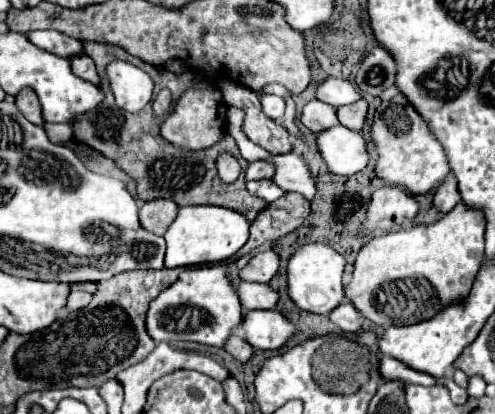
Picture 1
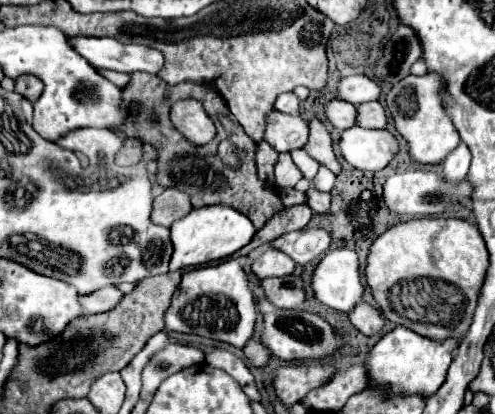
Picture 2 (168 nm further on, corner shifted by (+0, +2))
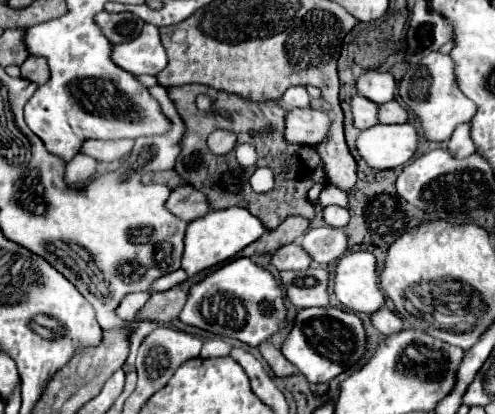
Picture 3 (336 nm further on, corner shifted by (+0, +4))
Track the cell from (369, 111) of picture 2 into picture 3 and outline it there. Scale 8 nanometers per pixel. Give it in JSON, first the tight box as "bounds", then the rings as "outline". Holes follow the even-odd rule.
{"bounds":[378,101,408,123],"outline":[[[390,101],[378,107],[378,119],[380,123],[406,123],[408,111],[398,101]]]}

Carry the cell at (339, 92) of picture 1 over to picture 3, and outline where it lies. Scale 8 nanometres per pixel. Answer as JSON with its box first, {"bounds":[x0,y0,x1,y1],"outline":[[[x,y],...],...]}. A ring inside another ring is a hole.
{"bounds":[356,71,396,105],"outline":[[[366,71],[356,79],[356,89],[360,95],[382,105],[396,97],[396,79],[392,73]]]}

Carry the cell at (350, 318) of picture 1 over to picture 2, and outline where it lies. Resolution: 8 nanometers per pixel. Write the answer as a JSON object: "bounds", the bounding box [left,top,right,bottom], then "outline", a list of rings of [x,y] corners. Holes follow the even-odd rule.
{"bounds":[348,303,384,337],"outline":[[[358,303],[358,307],[354,307],[354,311],[348,313],[348,319],[362,335],[368,335],[368,337],[376,335],[384,327],[382,313],[368,303]]]}

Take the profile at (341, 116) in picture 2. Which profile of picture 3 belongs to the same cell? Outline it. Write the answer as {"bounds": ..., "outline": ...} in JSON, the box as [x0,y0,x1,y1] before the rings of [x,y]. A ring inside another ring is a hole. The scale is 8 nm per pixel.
{"bounds":[352,95,378,131],"outline":[[[354,95],[352,97],[352,115],[354,115],[354,125],[360,131],[370,129],[372,125],[378,123],[378,103],[374,103],[362,95]]]}

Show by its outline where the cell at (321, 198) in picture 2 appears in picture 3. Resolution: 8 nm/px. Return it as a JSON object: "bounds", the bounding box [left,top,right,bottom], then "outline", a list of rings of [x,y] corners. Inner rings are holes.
{"bounds":[324,205,350,229],"outline":[[[330,205],[330,207],[324,207],[324,219],[330,227],[336,227],[336,229],[344,229],[348,223],[350,223],[350,213],[342,207],[336,207],[336,205]]]}

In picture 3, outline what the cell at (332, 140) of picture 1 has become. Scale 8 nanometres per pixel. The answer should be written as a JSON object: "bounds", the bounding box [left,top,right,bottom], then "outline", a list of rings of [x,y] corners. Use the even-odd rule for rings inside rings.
{"bounds":[358,125,418,169],"outline":[[[374,125],[360,133],[358,153],[374,169],[406,165],[418,149],[418,131],[412,125]]]}

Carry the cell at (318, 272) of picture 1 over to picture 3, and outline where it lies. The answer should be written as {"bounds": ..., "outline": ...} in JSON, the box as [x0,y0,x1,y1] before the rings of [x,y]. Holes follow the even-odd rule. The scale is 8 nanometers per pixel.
{"bounds":[334,251,386,313],"outline":[[[366,251],[346,253],[338,261],[334,293],[340,303],[356,313],[376,313],[386,299],[380,289],[376,257]]]}

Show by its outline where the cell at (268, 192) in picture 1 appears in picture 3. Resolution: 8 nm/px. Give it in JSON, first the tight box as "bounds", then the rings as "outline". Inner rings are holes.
{"bounds":[320,185,348,207],"outline":[[[326,185],[320,193],[320,205],[328,207],[328,205],[338,205],[338,207],[348,207],[348,197],[342,189],[334,187],[334,185]]]}

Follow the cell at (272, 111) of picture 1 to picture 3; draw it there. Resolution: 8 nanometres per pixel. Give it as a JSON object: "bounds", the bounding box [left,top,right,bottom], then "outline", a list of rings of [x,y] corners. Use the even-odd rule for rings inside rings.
{"bounds":[282,87,310,109],"outline":[[[290,87],[290,89],[282,95],[282,103],[284,103],[286,109],[310,107],[310,95],[308,95],[306,87]]]}

